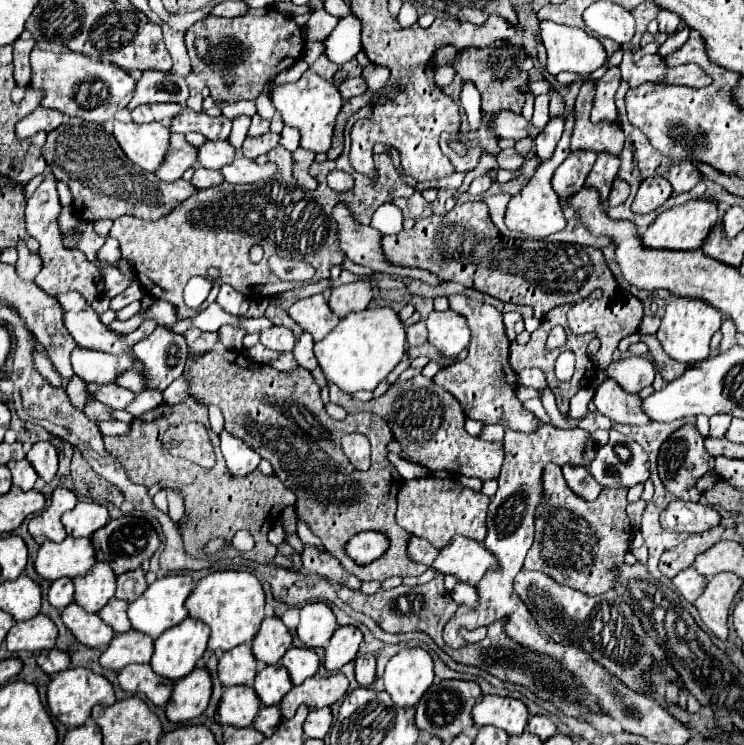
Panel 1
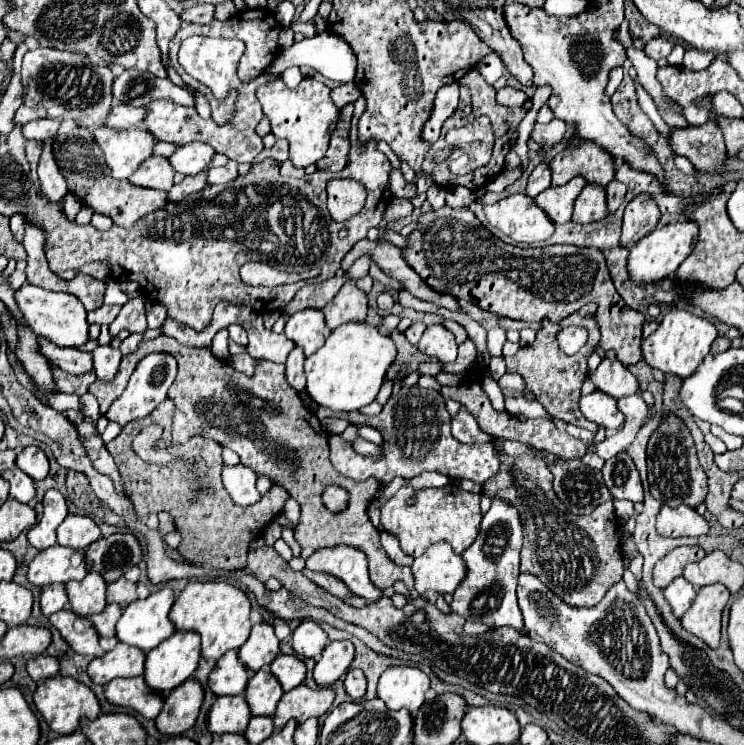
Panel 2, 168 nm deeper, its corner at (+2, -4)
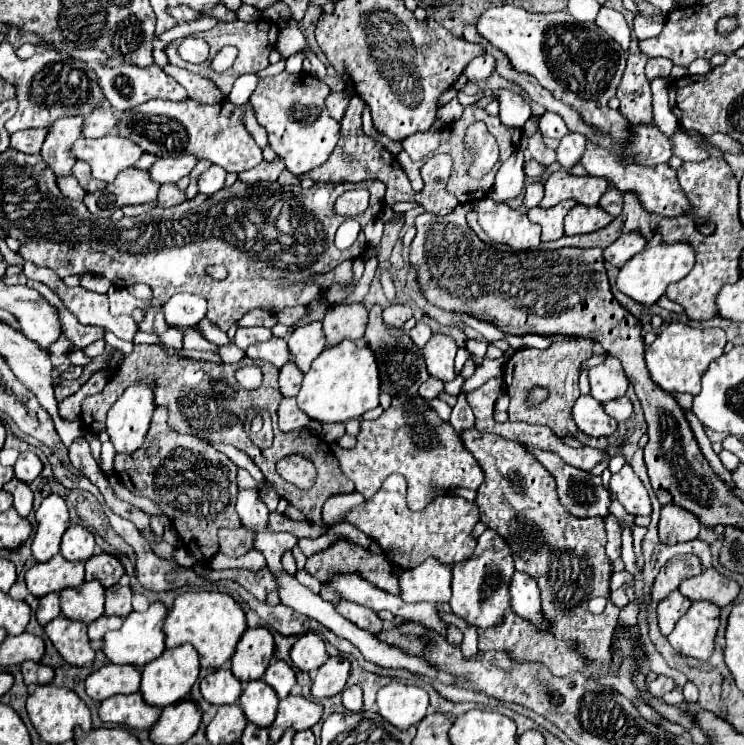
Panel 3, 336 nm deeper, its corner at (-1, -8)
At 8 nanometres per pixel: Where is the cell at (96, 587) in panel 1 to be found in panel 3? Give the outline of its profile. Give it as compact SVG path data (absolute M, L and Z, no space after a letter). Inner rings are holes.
M96 579L84 581L76 589L64 589L60 591L62 613L68 619L92 623L104 615L104 595L106 589Z

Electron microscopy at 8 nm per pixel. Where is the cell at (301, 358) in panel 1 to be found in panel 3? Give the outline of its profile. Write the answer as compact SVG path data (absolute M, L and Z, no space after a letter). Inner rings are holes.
M294 361L286 363L280 369L280 391L284 397L296 397L300 391L300 383L302 383L302 371L296 367Z

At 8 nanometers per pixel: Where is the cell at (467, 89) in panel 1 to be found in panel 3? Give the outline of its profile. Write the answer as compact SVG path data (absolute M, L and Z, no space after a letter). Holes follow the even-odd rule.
M455 97L441 109L439 109L436 113L436 118L442 119L442 122L450 124L450 122L455 122L461 118L463 114L464 107L458 102Z

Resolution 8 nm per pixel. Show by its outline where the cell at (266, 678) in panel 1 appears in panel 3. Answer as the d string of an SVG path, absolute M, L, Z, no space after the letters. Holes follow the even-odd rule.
M262 679L248 681L248 685L240 697L246 719L258 727L270 727L272 725L272 721L276 717L278 701L280 699L278 699L276 691Z

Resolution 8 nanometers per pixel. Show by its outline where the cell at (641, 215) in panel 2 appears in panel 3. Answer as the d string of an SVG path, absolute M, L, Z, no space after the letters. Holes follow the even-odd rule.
M630 231L620 235L606 251L604 251L604 259L608 263L612 263L614 267L622 267L630 257L634 257L636 253L640 253L646 247L646 239L642 233L638 231Z

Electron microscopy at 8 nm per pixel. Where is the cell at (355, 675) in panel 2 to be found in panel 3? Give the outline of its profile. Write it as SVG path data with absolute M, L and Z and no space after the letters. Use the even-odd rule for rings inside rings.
M350 685L342 691L342 705L348 711L362 711L362 687L360 685Z

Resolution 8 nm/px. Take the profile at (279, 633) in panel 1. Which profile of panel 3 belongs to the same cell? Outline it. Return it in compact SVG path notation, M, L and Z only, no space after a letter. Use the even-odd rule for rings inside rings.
M256 627L246 629L242 635L236 655L232 657L232 673L242 681L260 679L274 657L274 637L270 629Z

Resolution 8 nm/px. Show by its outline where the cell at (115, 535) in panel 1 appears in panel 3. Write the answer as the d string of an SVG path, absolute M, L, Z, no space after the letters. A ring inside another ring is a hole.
M98 553L86 561L86 579L98 579L104 587L112 587L126 573L122 561L112 553Z

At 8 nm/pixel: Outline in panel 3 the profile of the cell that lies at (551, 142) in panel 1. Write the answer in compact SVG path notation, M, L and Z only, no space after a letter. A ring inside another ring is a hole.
M532 181L526 189L524 189L524 205L536 207L536 203L540 203L544 197L544 183L542 181Z

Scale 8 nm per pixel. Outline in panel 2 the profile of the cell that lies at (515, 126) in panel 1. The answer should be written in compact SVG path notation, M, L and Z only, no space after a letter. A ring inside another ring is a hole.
M553 119L547 125L537 123L533 133L531 133L531 139L537 141L539 145L555 147L555 145L559 145L565 139L565 133L567 133L567 125L561 119Z

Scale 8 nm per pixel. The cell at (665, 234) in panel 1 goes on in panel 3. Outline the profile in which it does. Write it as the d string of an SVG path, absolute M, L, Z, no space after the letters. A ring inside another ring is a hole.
M688 241L660 243L656 247L646 247L642 253L634 255L630 261L624 263L616 285L624 295L630 295L634 301L640 301L642 305L654 305L666 293L666 287L670 283L676 283L684 275L688 275L688 271L694 265L694 255L696 253Z

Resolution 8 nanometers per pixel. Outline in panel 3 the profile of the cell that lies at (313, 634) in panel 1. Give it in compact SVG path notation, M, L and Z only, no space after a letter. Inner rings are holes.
M304 633L292 645L290 657L292 657L294 667L298 667L302 671L314 671L328 659L328 653L326 653L326 645L318 633Z

